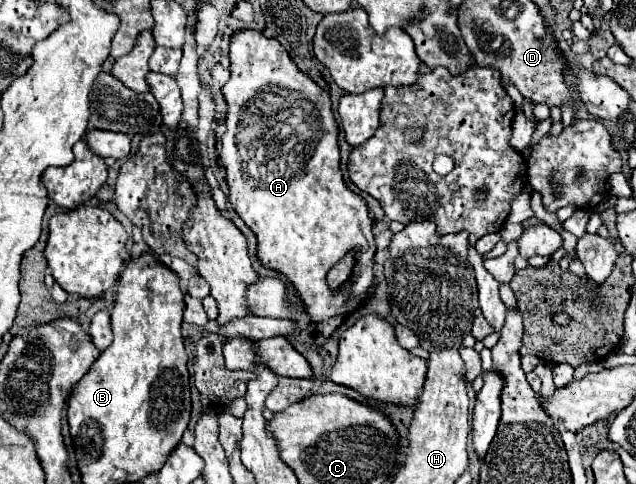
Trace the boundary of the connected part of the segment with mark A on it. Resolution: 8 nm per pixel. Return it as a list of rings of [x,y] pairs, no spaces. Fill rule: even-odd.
[[[236,30],[230,36],[230,74],[230,80],[222,86],[228,114],[220,164],[226,168],[232,208],[256,234],[262,264],[290,278],[312,322],[320,324],[336,314],[346,314],[348,304],[362,300],[374,282],[372,256],[376,246],[368,204],[342,178],[338,124],[330,108],[330,94],[294,64],[288,50],[276,38],[266,38],[258,30]],[[352,248],[358,250],[358,278],[354,276],[338,290],[330,290],[326,282],[328,270]]]

